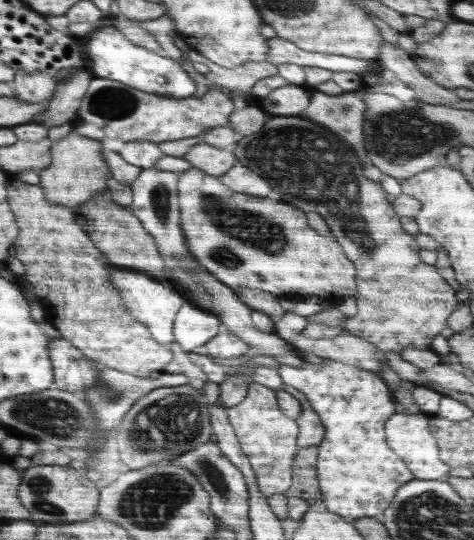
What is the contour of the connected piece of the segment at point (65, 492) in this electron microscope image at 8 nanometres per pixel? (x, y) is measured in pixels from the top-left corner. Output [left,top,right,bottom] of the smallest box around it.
[18,465,99,524]

